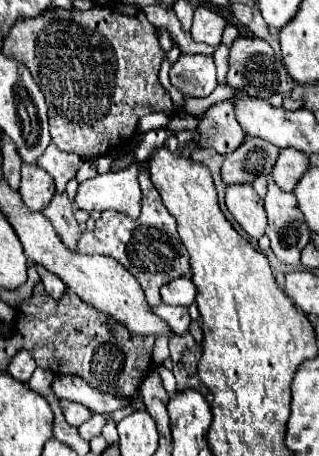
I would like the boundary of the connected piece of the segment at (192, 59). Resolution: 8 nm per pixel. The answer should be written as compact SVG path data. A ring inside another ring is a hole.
M180 55L170 69L170 81L186 97L208 97L216 89L216 67L208 55Z

